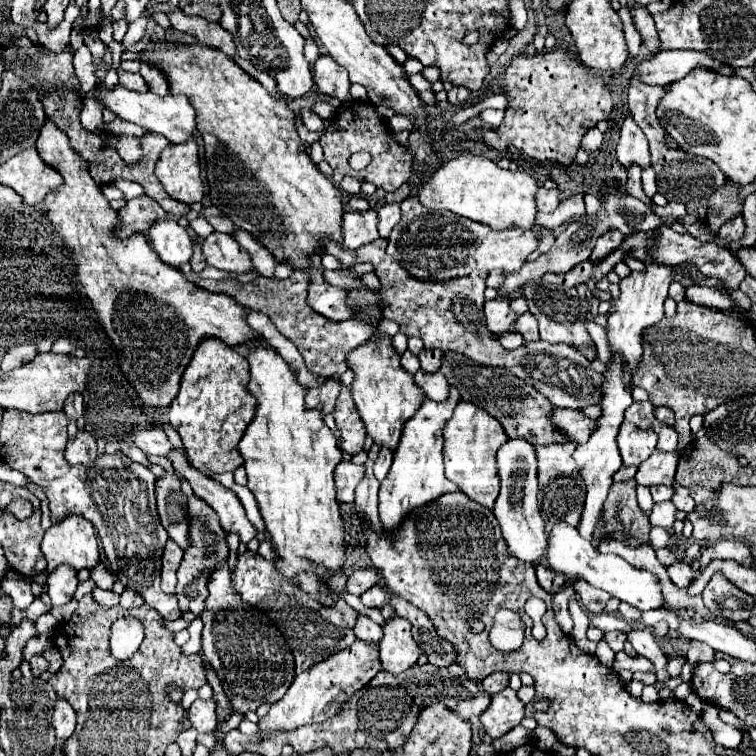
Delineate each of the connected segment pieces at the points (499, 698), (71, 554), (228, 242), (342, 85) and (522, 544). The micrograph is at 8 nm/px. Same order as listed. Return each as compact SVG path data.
M506 687L506 691L500 691L492 697L492 703L488 711L480 715L480 721L486 727L488 735L492 739L498 739L522 721L526 711L524 707L526 705L518 699L516 691L512 687Z
M66 517L60 525L52 525L42 541L42 553L48 561L47 574L66 563L80 569L94 569L102 563L98 537L92 523L84 517Z
M214 231L204 239L200 247L210 267L216 267L222 271L236 271L236 273L246 273L254 269L250 255L236 243L234 235Z
M322 55L314 63L314 85L324 95L338 97L342 103L350 99L350 81L346 75L346 69L342 69L334 59L328 55Z
M508 439L496 453L498 477L500 477L500 495L492 513L496 515L502 535L510 547L510 553L526 563L538 565L546 555L546 533L544 521L540 517L538 507L538 477L536 477L536 455L534 445L526 443L526 439Z

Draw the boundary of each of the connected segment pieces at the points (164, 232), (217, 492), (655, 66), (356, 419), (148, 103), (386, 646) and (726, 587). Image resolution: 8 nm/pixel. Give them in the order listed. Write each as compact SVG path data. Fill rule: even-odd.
M174 219L154 221L148 231L148 239L150 239L154 251L158 253L158 257L166 265L178 269L184 263L190 263L194 243L188 237L186 229L180 227Z
M172 451L168 455L168 459L172 461L174 469L188 479L188 483L194 489L194 495L198 495L200 499L204 499L206 503L210 503L210 507L218 513L220 523L224 527L226 533L236 533L240 537L242 543L248 543L250 539L254 539L258 535L256 527L248 521L246 511L240 503L240 499L236 497L234 491L226 489L220 481L210 479L202 473L198 473L180 451Z
M658 51L634 65L634 77L650 85L668 85L682 79L696 65L710 67L722 75L732 75L732 69L702 51Z
M348 369L342 375L336 375L342 381L342 391L336 399L336 407L334 407L334 419L336 419L336 427L340 431L340 449L348 455L354 455L358 451L362 451L364 447L364 439L366 439L366 431L364 431L364 423L354 407L352 395L350 395L350 387L354 381L352 371Z
M116 85L114 89L102 91L98 95L98 99L100 99L102 105L110 107L118 117L132 121L132 123L136 123L136 125L140 125L148 131L160 133L170 143L186 143L196 133L196 111L194 111L190 99L186 99L186 95L160 97L160 95L154 95L154 93L134 93L134 91L128 91L124 87Z
M400 617L386 621L384 637L380 639L378 647L380 647L382 671L390 675L400 675L402 671L410 669L420 657L420 647L418 643L414 643L410 623Z
M714 575L710 579L702 597L710 613L726 617L730 621L746 621L752 615L754 597L746 595L744 591L738 591L738 587L734 587L722 575Z

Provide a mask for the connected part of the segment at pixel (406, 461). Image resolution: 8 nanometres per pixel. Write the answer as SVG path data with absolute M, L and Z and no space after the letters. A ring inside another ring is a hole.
M450 387L450 397L446 401L436 403L432 399L424 399L418 413L404 425L400 445L394 453L394 463L386 479L380 483L378 513L386 535L394 535L394 531L398 531L398 527L404 523L404 515L410 515L412 509L424 507L426 503L432 503L432 499L438 499L440 495L458 489L446 479L442 461L442 427L454 413L458 401L458 389Z

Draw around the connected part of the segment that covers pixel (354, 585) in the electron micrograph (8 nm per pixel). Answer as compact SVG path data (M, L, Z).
M362 569L362 571L354 571L350 577L348 577L348 583L346 583L346 589L360 597L366 589L370 589L372 585L378 583L378 573L376 569Z

